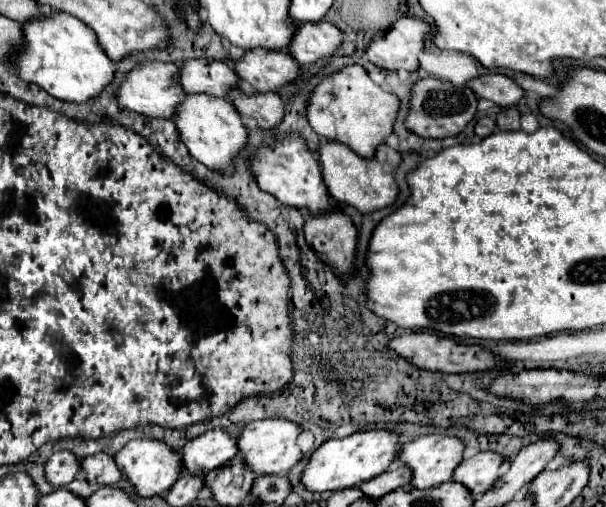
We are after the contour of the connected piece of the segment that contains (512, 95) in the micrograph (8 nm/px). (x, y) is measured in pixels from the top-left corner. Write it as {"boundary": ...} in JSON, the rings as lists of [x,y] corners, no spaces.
{"boundary":[[[486,74],[476,76],[466,82],[466,86],[478,96],[478,98],[488,98],[498,106],[512,106],[518,104],[522,98],[522,88],[508,76],[504,74]]]}

